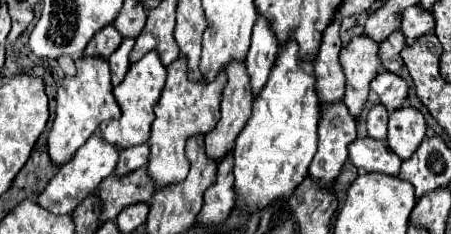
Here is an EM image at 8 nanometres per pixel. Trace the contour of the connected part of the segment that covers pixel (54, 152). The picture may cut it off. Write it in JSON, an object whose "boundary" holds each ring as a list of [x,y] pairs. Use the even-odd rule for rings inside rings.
{"boundary":[[[107,25],[105,29],[101,29],[101,33],[97,33],[97,37],[93,37],[93,41],[87,45],[83,59],[75,61],[77,75],[65,77],[65,81],[57,89],[55,121],[49,129],[49,139],[47,139],[49,157],[53,159],[55,165],[65,165],[67,161],[71,161],[75,151],[97,131],[97,127],[103,121],[119,117],[121,111],[119,111],[117,101],[113,97],[109,63],[103,59],[109,59],[109,55],[121,45],[121,41],[123,41],[123,37],[117,35],[117,29],[113,25]]]}

